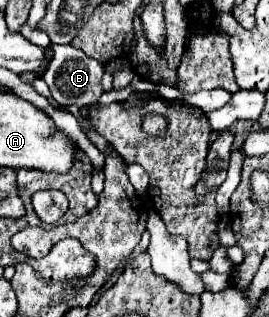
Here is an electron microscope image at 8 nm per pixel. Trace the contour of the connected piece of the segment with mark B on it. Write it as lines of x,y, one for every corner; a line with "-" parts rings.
53,45
53,59
47,71
43,73
43,81
49,85
53,101
59,105
77,105
77,107
87,107
99,101
103,93
101,77
103,77
103,65
87,57
85,51
73,45

